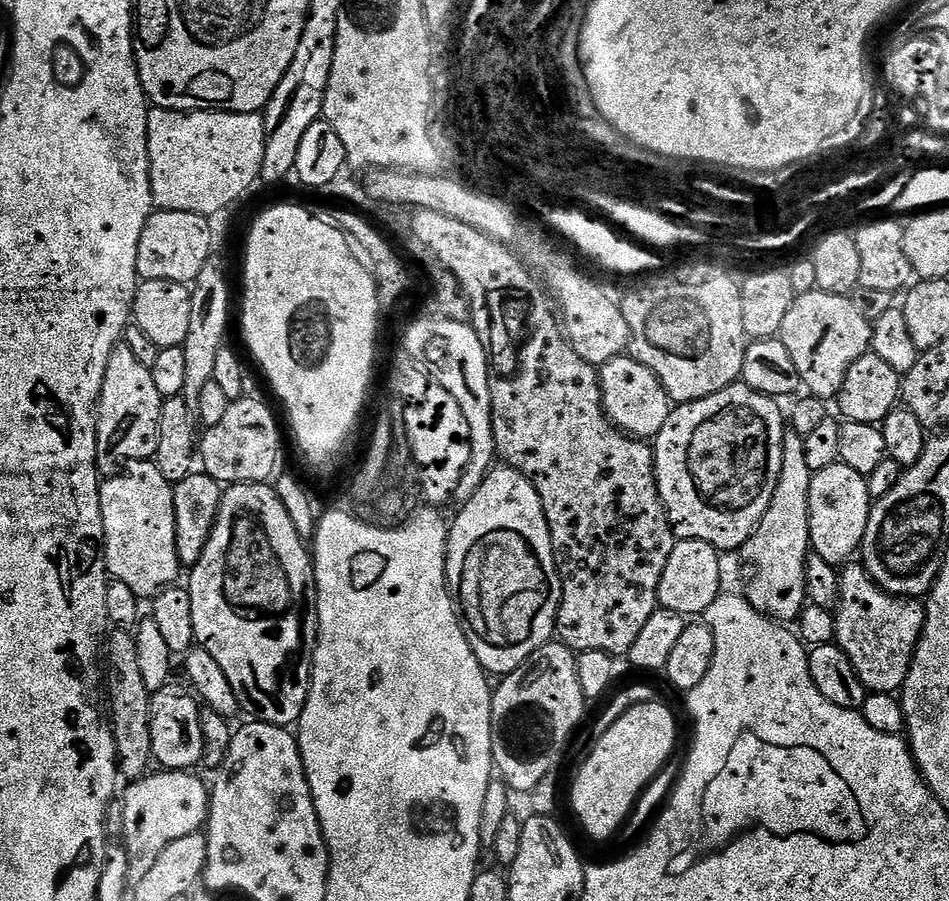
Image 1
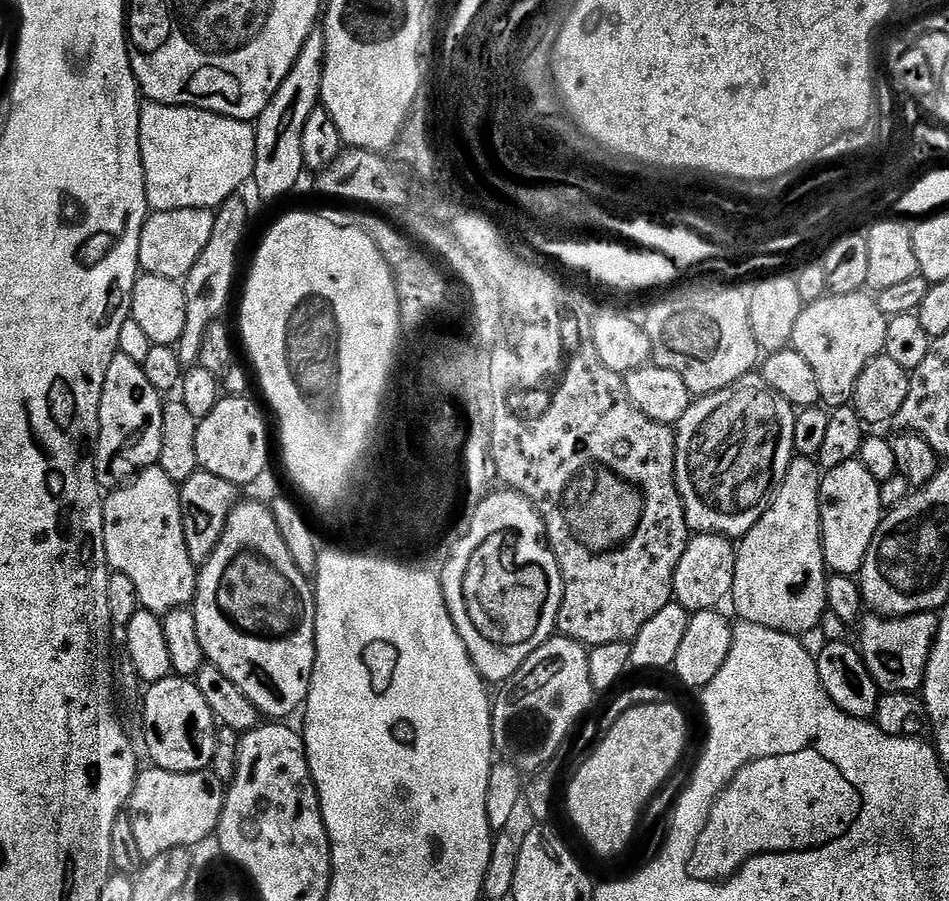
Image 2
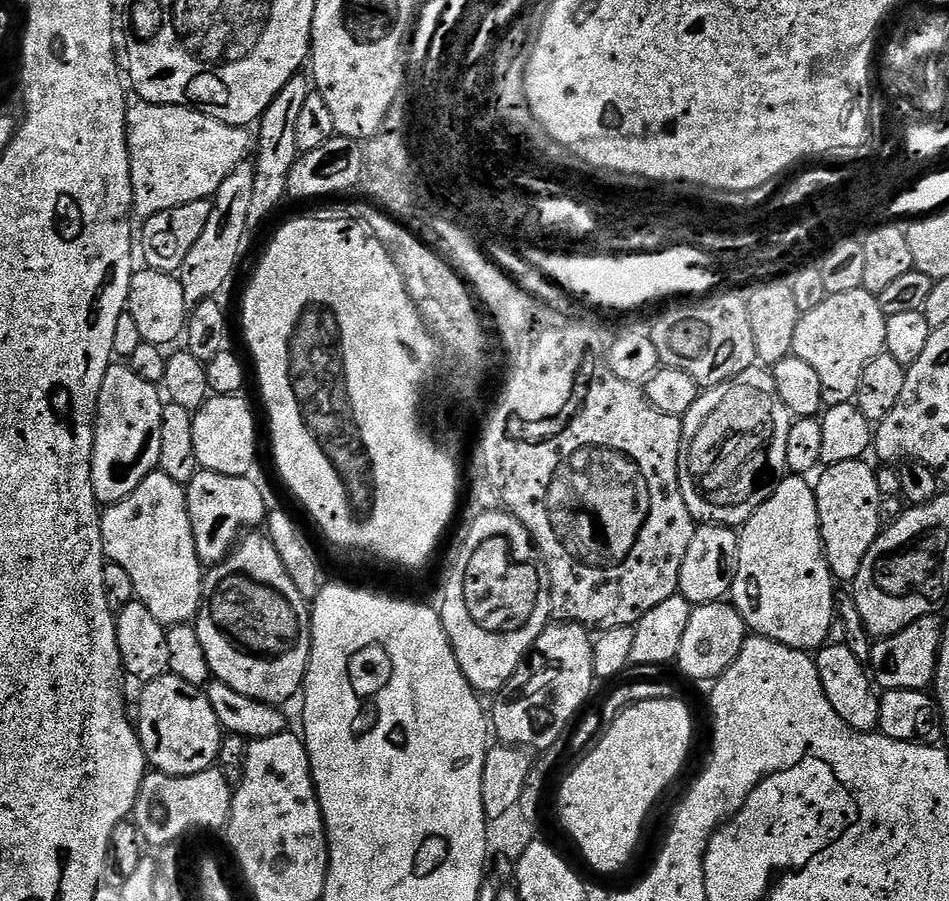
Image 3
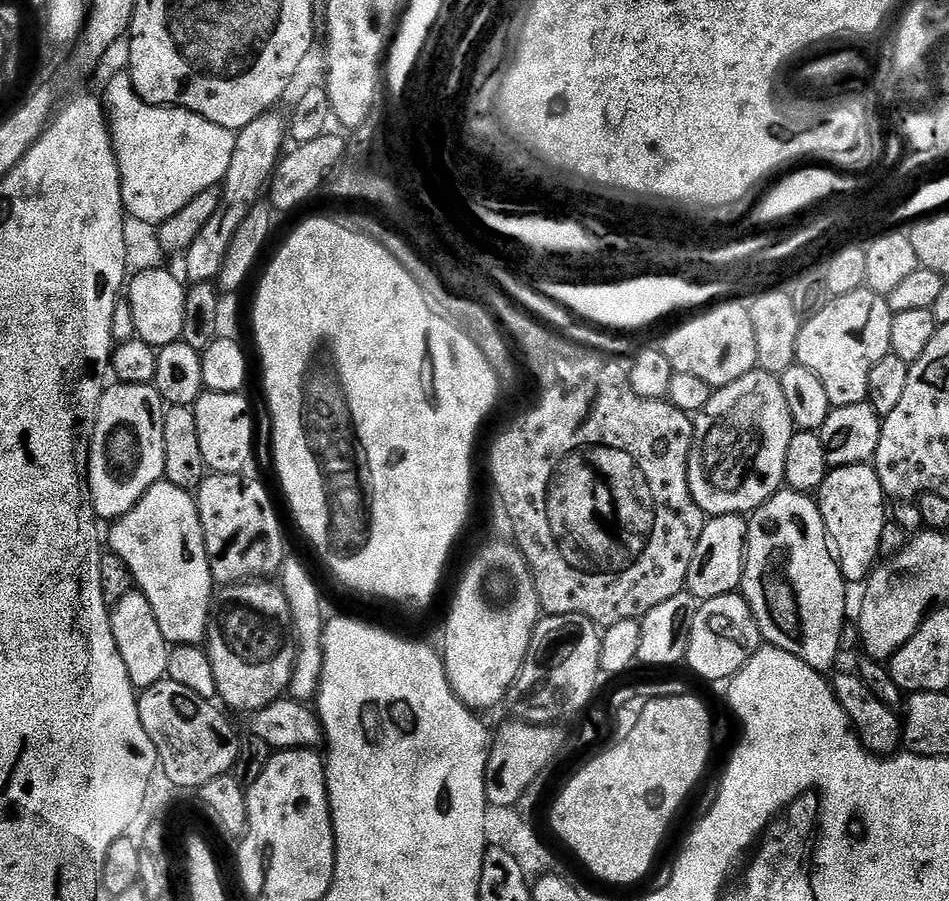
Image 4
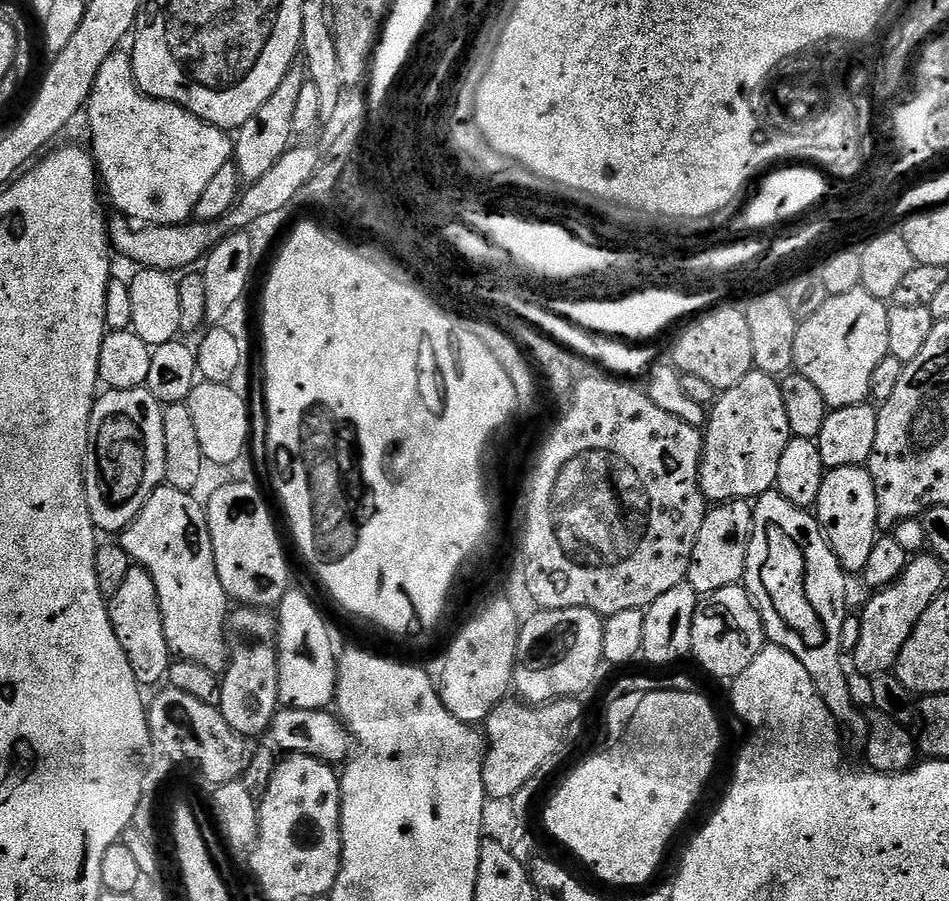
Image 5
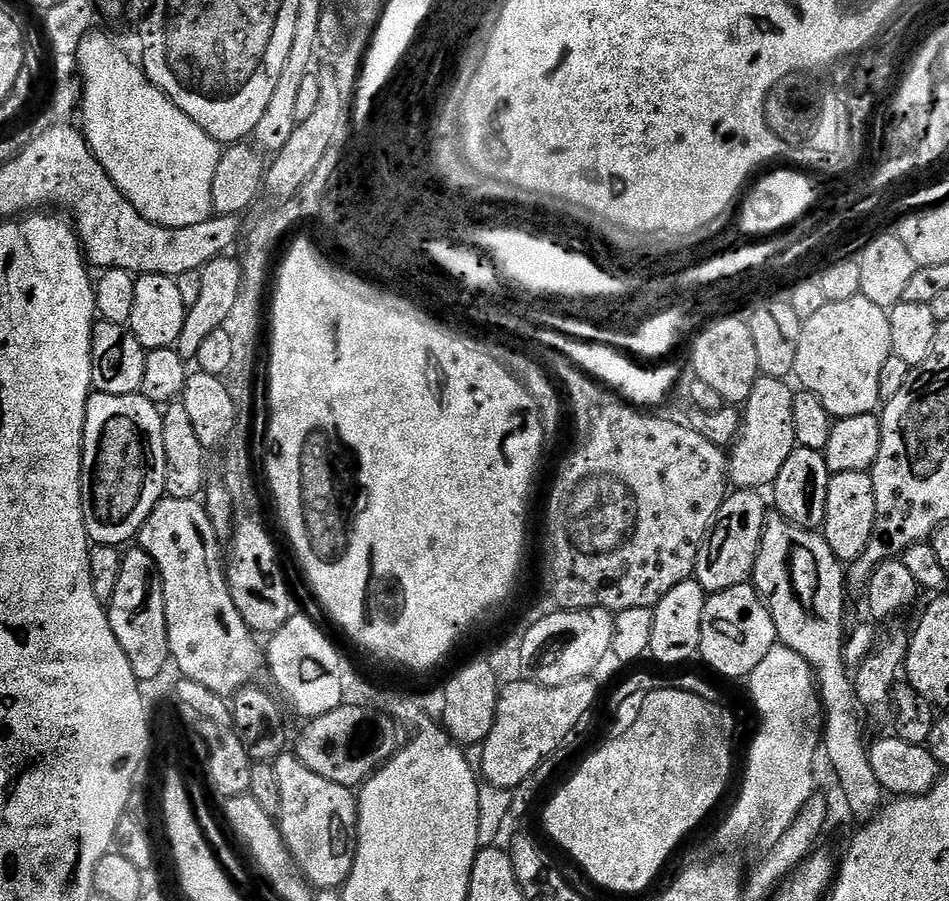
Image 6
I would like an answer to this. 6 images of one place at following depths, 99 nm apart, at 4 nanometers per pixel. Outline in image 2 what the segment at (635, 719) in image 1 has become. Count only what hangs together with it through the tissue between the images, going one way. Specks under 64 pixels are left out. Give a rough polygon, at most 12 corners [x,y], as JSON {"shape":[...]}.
{"shape":[[674,705],[626,710],[568,784],[600,856],[631,842],[684,752]]}

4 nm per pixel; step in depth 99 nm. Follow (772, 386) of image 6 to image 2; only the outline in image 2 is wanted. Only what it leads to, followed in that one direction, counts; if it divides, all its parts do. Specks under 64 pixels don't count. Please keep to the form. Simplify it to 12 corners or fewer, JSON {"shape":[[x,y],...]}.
{"shape":[[758,374],[674,425],[689,533],[744,537],[773,491],[782,401]]}

